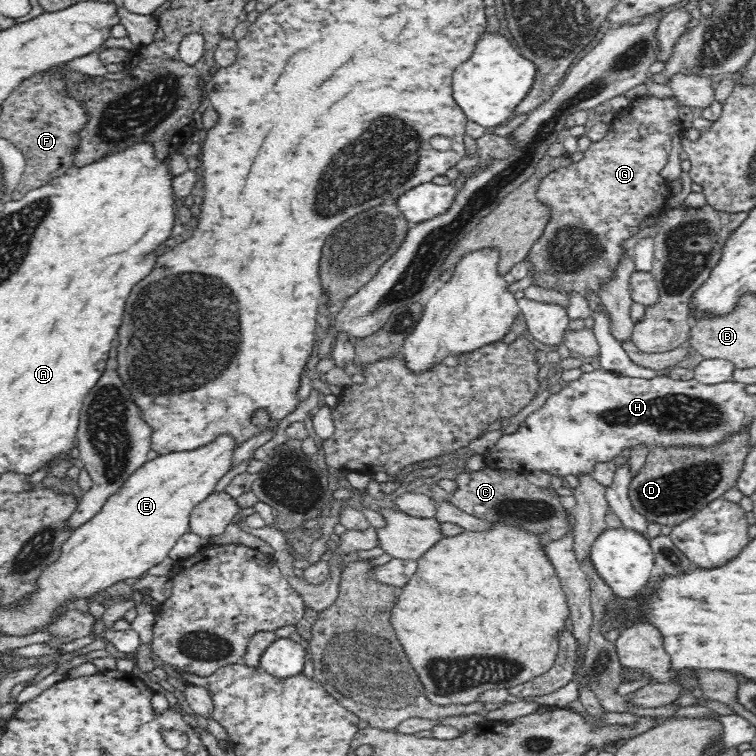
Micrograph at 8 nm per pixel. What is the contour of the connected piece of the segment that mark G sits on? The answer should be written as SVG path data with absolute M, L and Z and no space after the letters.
M648 95L632 101L627 108L616 112L616 117L612 121L614 124L610 126L606 137L602 138L599 142L592 143L588 150L583 152L583 158L581 160L577 163L572 162L562 166L562 168L558 168L558 170L554 170L554 172L550 172L544 176L539 184L537 195L538 201L542 202L542 205L550 207L550 218L544 227L542 236L532 245L527 256L532 263L532 283L534 285L540 286L540 288L550 288L550 290L566 293L576 292L576 294L581 294L586 299L590 292L600 292L602 284L608 282L610 278L614 278L614 272L616 272L616 268L618 268L622 256L627 252L626 248L622 247L622 242L628 240L628 238L634 238L634 235L640 232L642 220L652 214L656 214L656 212L663 211L667 205L667 201L672 198L667 185L668 181L660 175L660 172L662 172L662 168L664 168L668 162L668 156L670 156L670 151L672 151L672 141L684 131L683 123L680 119L680 112L678 112L679 107L680 104L675 97L655 98L652 95Z

